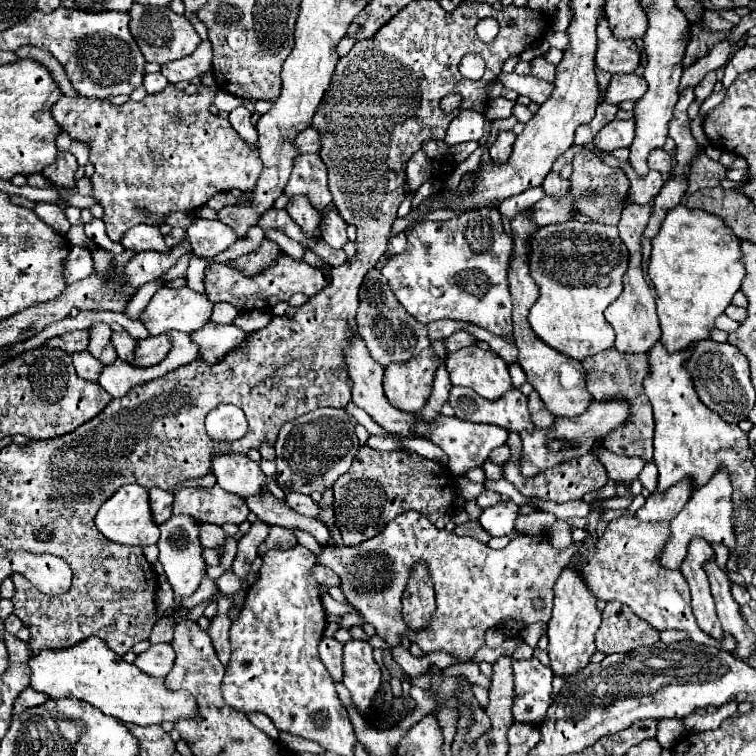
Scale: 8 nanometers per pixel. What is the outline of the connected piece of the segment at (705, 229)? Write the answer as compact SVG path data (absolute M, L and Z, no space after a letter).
M675 206L667 210L657 236L651 242L651 258L647 266L647 274L655 284L657 296L657 316L661 324L661 338L659 342L665 346L669 354L689 348L691 342L705 340L711 336L711 328L715 328L715 320L725 312L731 304L733 294L741 288L741 280L745 278L745 266L739 252L739 238L731 232L725 222L715 216L707 214L705 210L691 210L687 206Z

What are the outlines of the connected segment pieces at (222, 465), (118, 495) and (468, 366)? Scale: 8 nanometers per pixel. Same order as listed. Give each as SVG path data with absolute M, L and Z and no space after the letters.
M219 454L213 458L213 474L217 476L217 484L231 492L231 494L237 494L241 498L247 498L247 496L259 496L267 490L267 482L269 478L261 472L259 464L249 460L247 456L243 454Z
M127 484L123 488L119 488L97 512L95 516L95 524L99 528L99 532L117 542L117 544L139 544L139 546L147 546L147 544L155 544L159 540L159 526L153 520L151 514L151 506L149 506L149 494L143 486L137 484Z
M467 346L447 356L447 372L453 386L473 388L479 396L495 400L513 388L509 366L495 352Z

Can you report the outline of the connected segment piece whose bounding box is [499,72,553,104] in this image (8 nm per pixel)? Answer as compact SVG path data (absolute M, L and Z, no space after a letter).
M501 74L499 76L499 82L509 88L509 90L515 90L517 94L523 94L527 98L531 98L533 102L537 104L543 104L549 96L551 96L551 90L553 90L553 84L545 82L545 80L539 80L535 76L519 76L519 74Z

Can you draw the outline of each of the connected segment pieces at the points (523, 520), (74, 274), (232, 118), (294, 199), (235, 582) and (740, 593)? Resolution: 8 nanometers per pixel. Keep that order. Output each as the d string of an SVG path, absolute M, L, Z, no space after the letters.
M539 510L529 516L519 516L515 522L515 528L523 534L541 534L543 530L549 530L553 524L555 524L555 516Z
M71 246L69 256L65 260L65 280L67 280L67 284L83 280L91 272L93 272L91 252L87 248L83 248L83 246Z
M245 106L235 108L235 110L229 114L229 122L231 122L231 126L235 128L235 132L241 134L243 140L245 140L249 146L255 146L255 144L257 144L257 130L255 130L253 124L251 124L251 112L249 112Z
M295 194L291 196L289 204L287 204L287 212L289 216L301 226L301 230L307 234L307 236L313 236L313 238L319 238L319 234L315 232L315 228L319 226L319 212L307 202L307 198L303 198L303 194Z
M225 572L223 576L219 576L217 580L217 586L219 586L219 590L223 592L223 594L233 594L233 592L237 592L241 586L239 586L239 578L233 574L233 572Z
M731 581L731 593L734 600L740 605L743 606L748 604L751 600L751 596L746 590L746 588L734 583Z

